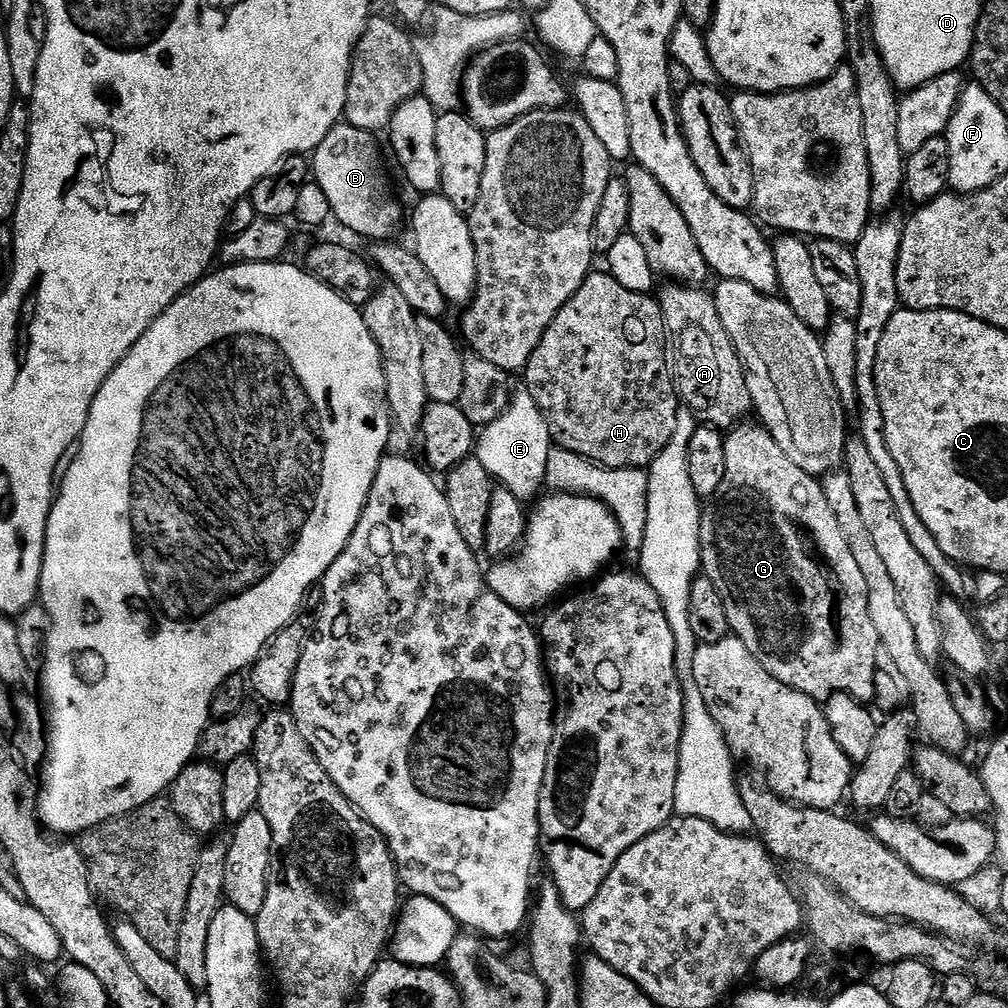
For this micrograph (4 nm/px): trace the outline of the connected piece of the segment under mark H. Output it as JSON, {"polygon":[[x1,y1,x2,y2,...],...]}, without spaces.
{"polygon":[[593,270,588,273,588,277,578,286,578,290,558,310,554,322,542,334,542,342,534,350,530,362,524,367,522,373,523,383,526,385,529,394,538,402,538,410,542,410,542,418,546,418,546,426,552,435,553,445,557,448,565,448,574,454,578,454,584,460,591,464,599,464,601,468,642,468,647,469,648,465,658,458,658,454,670,442,674,435,674,422,676,421,676,412,682,406,681,401,676,394,676,385,670,371,670,348,666,343,666,329,664,326,664,315,660,309,659,299,653,298,646,292,635,292,626,290,613,277,604,270]]}

